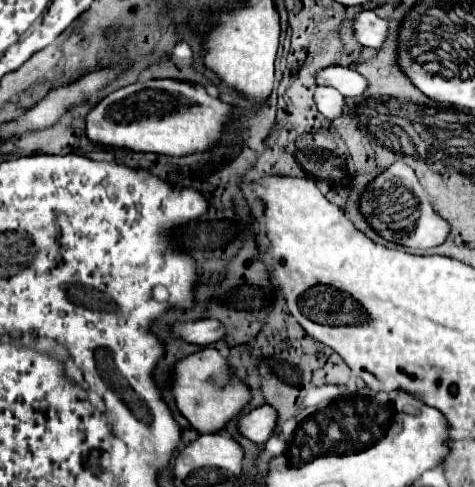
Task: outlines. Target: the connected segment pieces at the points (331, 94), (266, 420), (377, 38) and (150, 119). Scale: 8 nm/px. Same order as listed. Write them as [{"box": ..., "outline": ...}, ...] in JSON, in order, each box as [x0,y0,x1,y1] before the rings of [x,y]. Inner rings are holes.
[{"box":[314,86,344,120],"outline":[[[316,86],[314,88],[314,104],[322,116],[326,116],[328,120],[334,120],[344,110],[344,96],[328,86]]]},{"box":[238,404,276,444],"outline":[[[266,404],[250,410],[238,420],[238,432],[250,442],[258,444],[264,444],[272,436],[274,426],[276,426],[276,410],[270,410],[270,406]]]},{"box":[352,10,388,48],"outline":[[[364,10],[354,16],[352,32],[358,44],[368,48],[380,48],[388,34],[388,22],[378,18],[372,10]]]},{"box":[86,80,236,156],"outline":[[[148,80],[128,84],[102,98],[86,116],[86,136],[114,148],[186,156],[206,152],[220,140],[224,124],[236,116],[236,106],[212,98],[202,86],[180,80]]]}]

